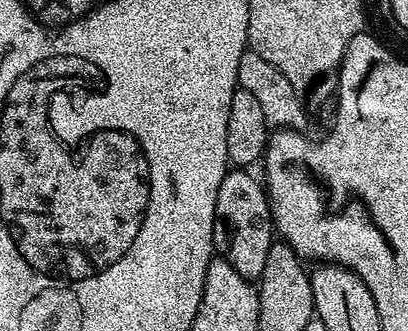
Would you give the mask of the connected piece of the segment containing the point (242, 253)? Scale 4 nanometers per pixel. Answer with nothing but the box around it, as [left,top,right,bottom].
[214,168,276,280]

